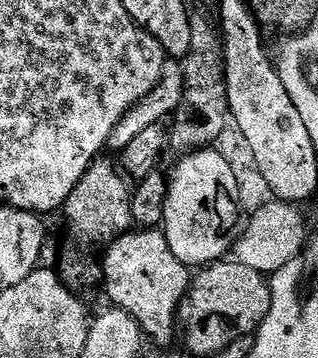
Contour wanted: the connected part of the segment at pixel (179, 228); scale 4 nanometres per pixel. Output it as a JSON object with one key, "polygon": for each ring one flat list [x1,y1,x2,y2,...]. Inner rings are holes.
{"polygon":[[215,147,202,148,198,152,181,155,177,160,180,161,177,162,176,169,170,172,168,181,166,210,162,221,164,237,166,242,170,242,170,250,174,250,174,258,178,258,178,262,189,266,215,264,225,259,235,249,236,237,242,228,237,180,230,170,229,163,222,158,222,154,217,152]]}

